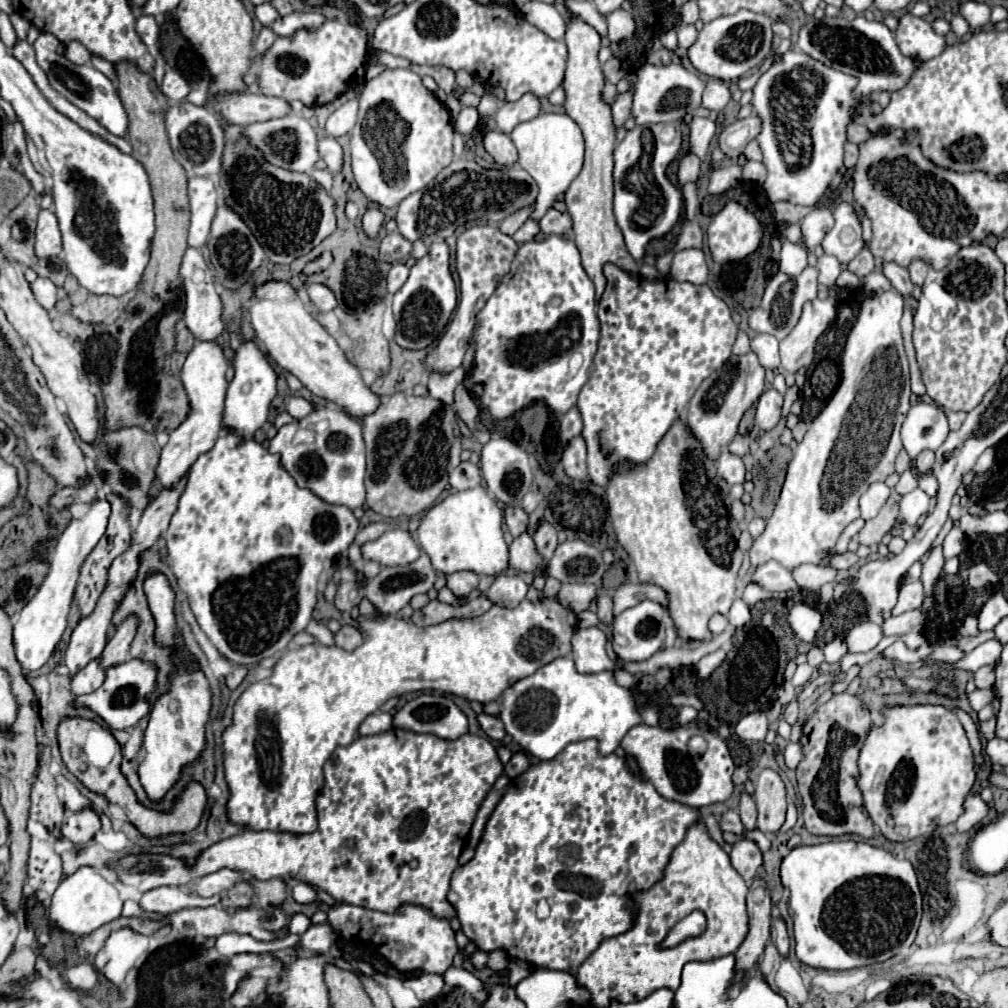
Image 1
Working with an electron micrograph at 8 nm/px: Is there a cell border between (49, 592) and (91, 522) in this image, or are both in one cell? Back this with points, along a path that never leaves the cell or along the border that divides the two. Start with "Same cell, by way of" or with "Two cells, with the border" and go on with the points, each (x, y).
Same cell, by way of (67, 556)

